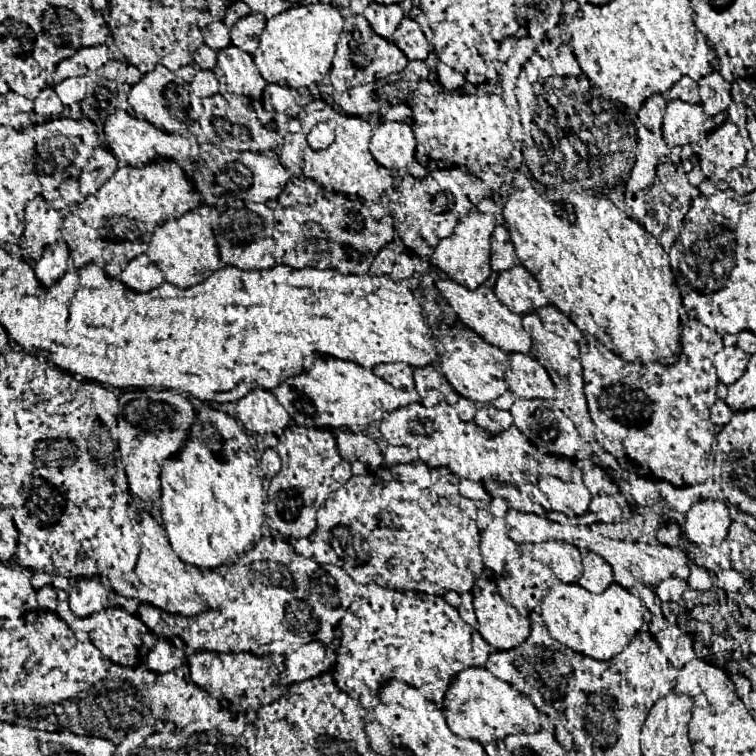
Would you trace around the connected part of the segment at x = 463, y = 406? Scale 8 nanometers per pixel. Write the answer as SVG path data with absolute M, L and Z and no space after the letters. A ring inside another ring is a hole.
M460 398L460 400L458 400L458 406L456 406L454 410L456 410L458 418L462 418L464 422L470 422L470 420L474 418L474 412L476 412L474 404L472 404L472 402L468 402L468 400L464 400L464 398Z

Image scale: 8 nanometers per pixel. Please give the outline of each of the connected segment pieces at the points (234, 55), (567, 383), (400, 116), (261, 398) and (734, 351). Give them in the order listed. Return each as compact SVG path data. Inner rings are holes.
M230 44L230 46L216 52L216 66L214 66L212 72L218 80L218 92L228 102L230 110L234 110L238 116L242 116L246 120L254 120L254 118L266 120L266 114L264 114L264 108L262 108L262 90L264 90L266 82L256 72L250 54L246 54L240 48Z
M526 312L522 314L522 322L528 324L532 328L532 338L536 342L532 356L544 366L552 386L554 386L554 402L556 406L562 410L562 414L566 414L566 418L570 418L570 422L574 422L574 428L578 430L582 440L592 440L592 422L586 416L586 408L584 408L584 396L582 396L582 376L580 376L580 362L578 362L578 346L572 340L564 340L552 332L546 332L538 320L536 314Z
M394 104L386 112L380 114L382 120L404 120L410 116L410 108L406 104Z
M256 388L242 398L238 406L238 418L248 432L260 436L280 436L290 424L286 408L270 390L262 388Z
M722 346L722 350L714 358L714 368L718 372L720 382L732 384L736 378L742 376L748 364L748 354L742 352L738 346Z

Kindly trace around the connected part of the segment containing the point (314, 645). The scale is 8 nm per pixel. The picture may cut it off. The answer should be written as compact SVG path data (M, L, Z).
M310 642L286 656L288 682L300 682L310 676L318 676L332 668L330 650L322 642Z

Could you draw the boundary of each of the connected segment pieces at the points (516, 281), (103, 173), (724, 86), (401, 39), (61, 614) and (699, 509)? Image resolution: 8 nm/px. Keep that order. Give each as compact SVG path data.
M518 262L510 266L510 270L498 274L494 292L498 302L502 302L506 308L510 308L516 314L546 304L546 298L542 296L536 278L530 276L528 270Z
M96 148L78 178L80 198L84 200L84 198L96 194L100 190L100 186L114 174L116 168L118 168L118 162L114 160L114 156L102 148Z
M710 74L698 80L702 108L706 116L716 116L718 112L724 112L732 102L732 86L726 82L720 74Z
M408 16L398 22L388 42L392 42L408 60L424 60L428 56L428 42L422 34L420 24Z
M60 602L58 608L56 608L56 614L58 618L62 618L62 622L66 622L66 626L70 626L72 632L80 630L88 636L88 642L108 660L120 664L120 666L138 666L140 664L140 658L142 658L142 652L144 652L144 634L146 634L146 628L142 626L142 622L124 612L124 610L118 610L118 608L104 608L100 612L94 612L86 618L78 618L68 602Z
M702 498L702 500L696 500L690 506L690 510L684 514L684 534L690 542L716 546L722 542L722 538L726 538L730 522L732 522L732 516L730 516L730 508L726 504L722 504L720 500L714 500L714 498Z

